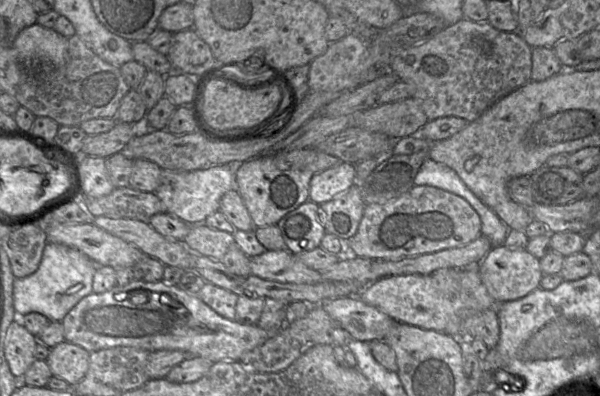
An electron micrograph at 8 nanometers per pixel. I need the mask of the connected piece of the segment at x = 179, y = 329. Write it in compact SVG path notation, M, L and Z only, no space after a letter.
M134 279L130 283L114 286L104 293L91 293L83 297L61 321L64 339L78 345L89 353L112 347L134 347L149 352L160 350L180 350L191 357L205 358L212 363L220 361L239 361L248 351L264 344L277 332L267 332L257 325L242 325L229 320L211 309L196 294L189 294L177 285L163 281L144 282Z

